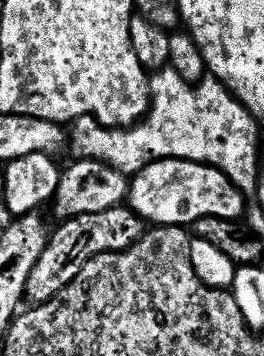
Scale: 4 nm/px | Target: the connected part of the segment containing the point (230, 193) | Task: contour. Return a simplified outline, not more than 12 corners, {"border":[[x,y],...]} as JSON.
{"border":[[161,159],[131,207],[158,226],[240,220],[247,197],[221,170]]}

